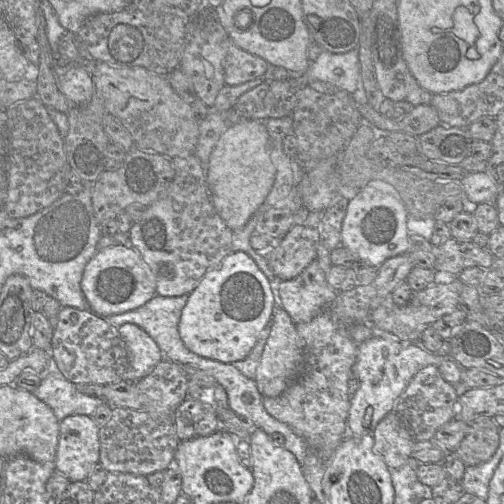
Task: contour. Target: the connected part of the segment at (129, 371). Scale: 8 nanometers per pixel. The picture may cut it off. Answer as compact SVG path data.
M122 324L119 334L128 356L124 379L138 381L157 366L163 359L163 353L154 339L136 324Z

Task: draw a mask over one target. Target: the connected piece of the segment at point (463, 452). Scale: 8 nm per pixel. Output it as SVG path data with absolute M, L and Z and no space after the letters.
M482 418L469 427L469 432L456 452L466 467L482 464L492 458L500 442L500 428L493 418Z

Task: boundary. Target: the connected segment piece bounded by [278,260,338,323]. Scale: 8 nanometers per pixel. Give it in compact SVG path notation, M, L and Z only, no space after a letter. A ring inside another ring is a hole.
M317 260L311 262L297 277L281 281L278 290L282 308L295 323L308 322L317 314L329 310L338 294L329 285Z

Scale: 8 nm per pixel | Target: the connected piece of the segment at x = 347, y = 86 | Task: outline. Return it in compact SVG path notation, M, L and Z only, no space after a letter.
M357 50L346 53L322 51L308 67L310 79L330 83L349 94L357 89L360 61Z

